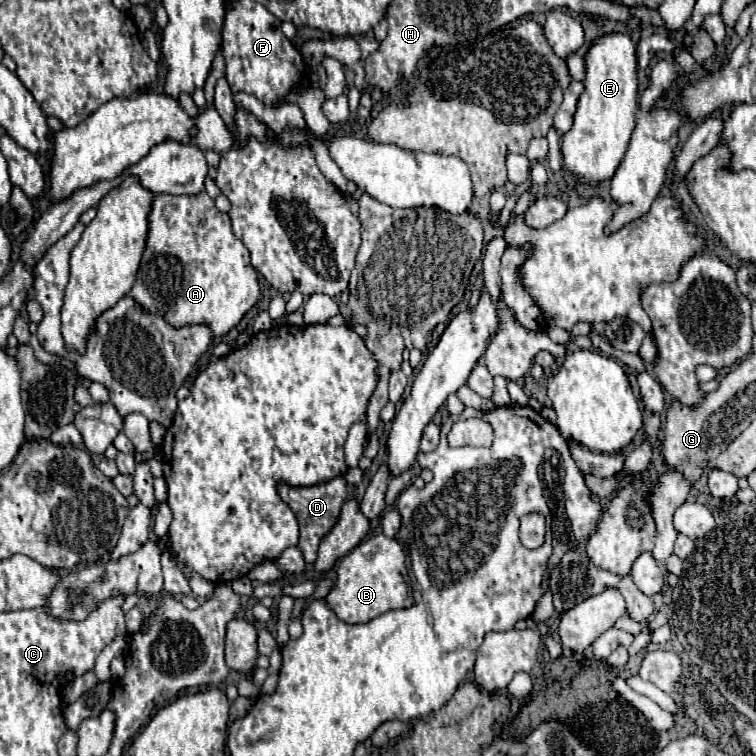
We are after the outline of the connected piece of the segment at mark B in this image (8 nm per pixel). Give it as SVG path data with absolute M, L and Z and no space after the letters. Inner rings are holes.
M371 535L363 539L351 553L337 563L337 577L333 589L325 597L327 607L335 611L341 621L349 625L367 623L391 609L405 609L411 605L405 553L403 547L385 535Z

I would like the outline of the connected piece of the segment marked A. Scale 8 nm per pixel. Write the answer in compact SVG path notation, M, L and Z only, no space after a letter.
M203 191L197 195L157 195L149 215L149 239L133 289L127 293L149 311L161 311L173 327L207 323L215 337L233 329L259 301L257 271L249 263L247 247L233 235L227 213L215 209L215 201Z

